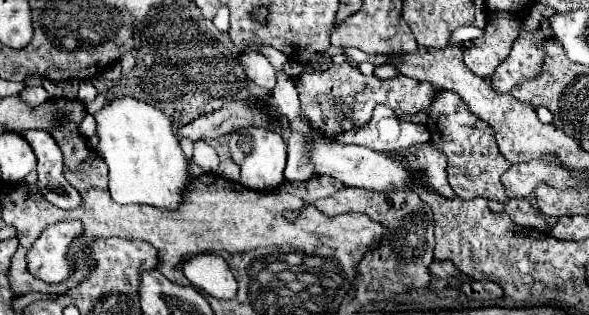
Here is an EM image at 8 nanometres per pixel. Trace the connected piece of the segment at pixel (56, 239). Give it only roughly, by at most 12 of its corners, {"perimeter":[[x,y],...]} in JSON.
{"perimeter":[[81,221],[55,223],[27,253],[29,271],[51,283],[75,271],[69,249]]}

